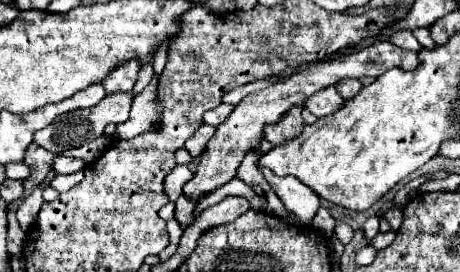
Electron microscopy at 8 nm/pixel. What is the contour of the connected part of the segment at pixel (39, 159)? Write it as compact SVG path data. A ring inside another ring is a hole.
M31 143L31 145L27 147L27 151L25 151L25 159L23 159L23 163L29 165L29 167L33 167L33 169L39 173L39 177L29 177L29 179L25 179L25 181L23 181L25 185L29 185L33 179L43 181L45 175L49 173L49 169L51 169L53 153L47 151L47 149L43 149L43 147L39 147L37 143Z

